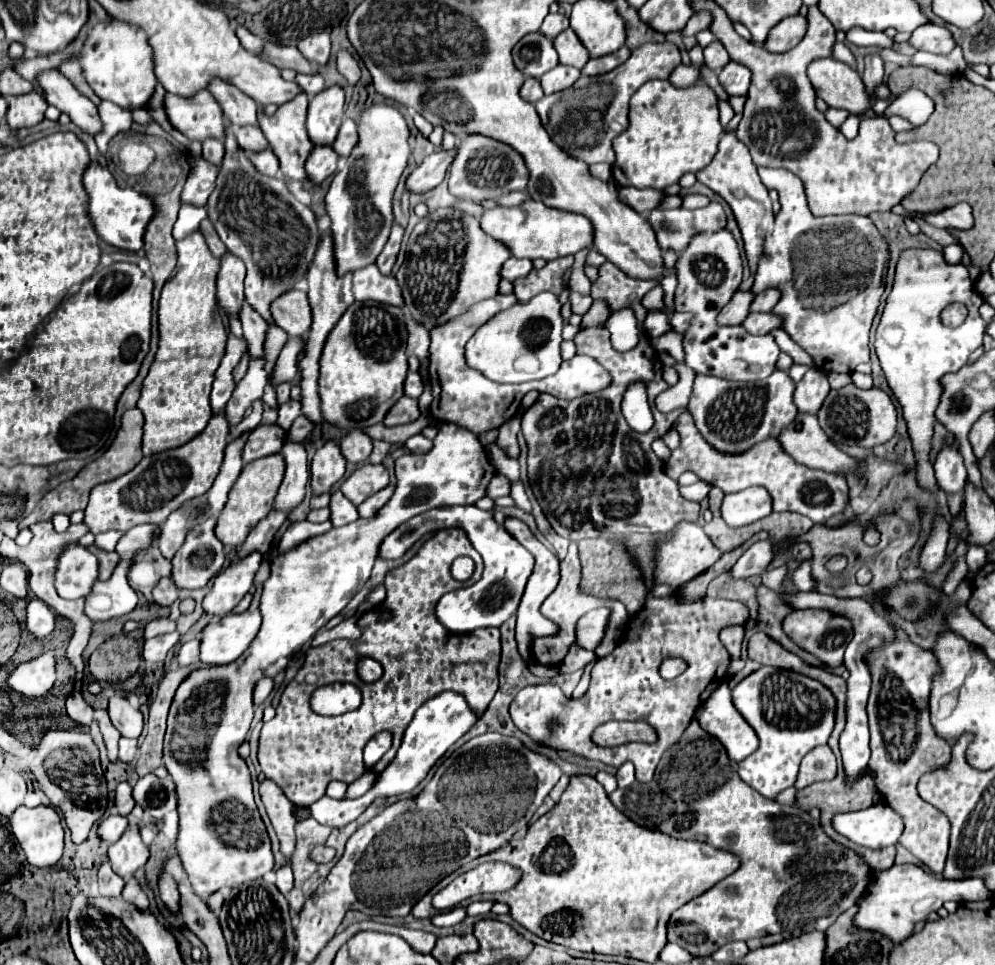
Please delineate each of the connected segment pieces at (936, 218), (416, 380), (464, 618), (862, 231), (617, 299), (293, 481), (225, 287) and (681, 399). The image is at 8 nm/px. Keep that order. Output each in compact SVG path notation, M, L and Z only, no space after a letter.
M956 203L954 207L938 213L938 215L926 215L924 217L930 225L940 227L940 229L956 229L956 231L966 231L974 227L974 217L972 217L972 207L968 203Z
M410 371L408 377L406 377L406 383L404 383L404 393L406 393L408 397L420 397L422 391L424 391L424 385L422 385L420 373L412 373L412 371Z
M474 505L440 507L440 509L434 509L434 511L426 511L426 513L418 515L416 519L410 519L408 523L404 523L402 527L398 527L396 531L390 533L384 539L384 543L380 545L380 557L398 559L422 535L444 529L444 527L458 527L458 529L466 531L470 543L474 545L474 549L484 559L484 573L482 573L482 579L478 583L474 583L470 589L466 589L466 587L456 589L452 593L446 593L438 601L438 607L436 607L438 621L446 629L458 631L458 633L470 633L470 631L474 631L478 627L500 627L518 609L518 603L522 599L526 581L532 575L534 555L526 547L520 545L502 525L498 525L490 511L482 511L482 509L474 507Z
M758 169L762 183L768 189L776 189L780 195L780 213L774 219L772 231L764 239L764 251L758 261L760 273L752 285L754 293L776 287L782 291L782 299L774 307L774 313L784 319L784 331L796 341L806 353L812 355L818 369L824 373L852 373L858 363L870 361L868 335L874 315L880 305L880 297L886 287L888 269L888 241L878 233L870 217L862 215L836 215L836 217L814 217L808 209L802 181L786 169Z
M606 261L600 267L600 277L592 283L590 295L594 300L604 299L611 311L632 305L636 317L646 317L648 309L642 305L642 297L658 283L660 279L634 279L626 275L622 269L618 269L614 263Z
M284 443L282 455L286 459L286 475L274 501L274 509L290 515L306 495L306 483L310 479L306 449L302 443Z
M226 253L222 259L222 269L218 273L218 301L226 317L238 317L244 303L244 263Z
M666 357L662 359L662 363L666 367L676 367L678 375L680 375L680 381L674 385L674 387L668 387L666 391L662 391L658 397L656 397L656 407L658 411L662 413L670 413L674 409L684 409L688 407L688 401L690 401L690 391L692 391L692 383L694 383L694 371L690 371L690 367L686 367L684 363L676 363L672 357Z

